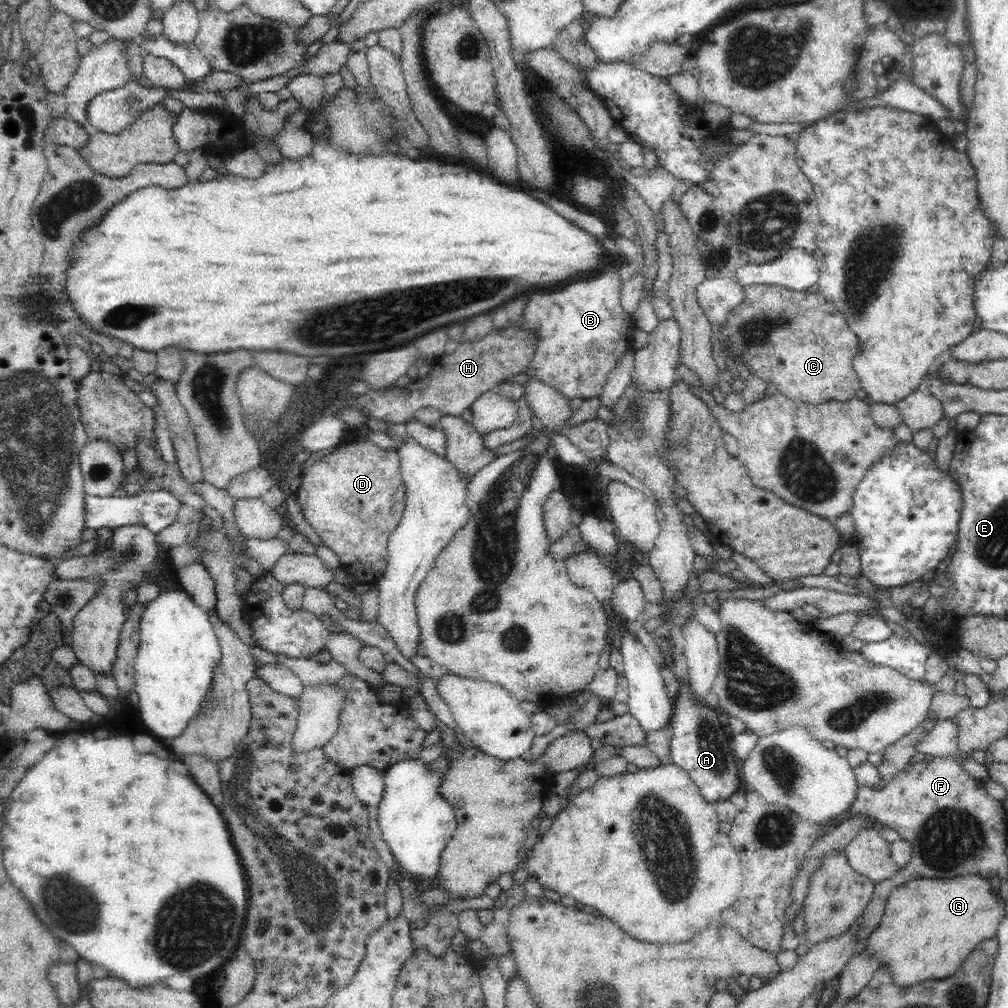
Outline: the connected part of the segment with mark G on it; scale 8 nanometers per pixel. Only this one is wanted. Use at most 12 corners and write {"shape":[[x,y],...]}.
{"shape":[[979,874],[888,897],[865,954],[894,983],[944,979],[997,936]]}

